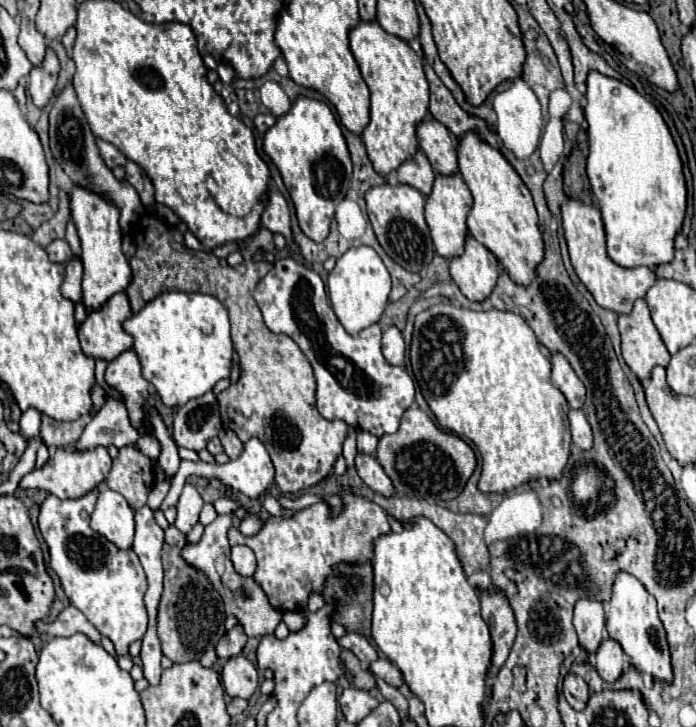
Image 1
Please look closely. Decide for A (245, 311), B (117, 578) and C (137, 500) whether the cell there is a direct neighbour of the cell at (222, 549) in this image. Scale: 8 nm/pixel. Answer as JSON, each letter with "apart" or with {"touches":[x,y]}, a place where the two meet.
{"A":"apart","B":"apart","C":"apart"}

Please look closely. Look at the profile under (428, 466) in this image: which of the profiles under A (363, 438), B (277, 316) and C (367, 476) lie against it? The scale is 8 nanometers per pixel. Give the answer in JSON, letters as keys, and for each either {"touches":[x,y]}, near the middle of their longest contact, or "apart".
{"A":{"touches":[376,446]},"B":{"touches":[399,422]},"C":{"touches":[385,472]}}

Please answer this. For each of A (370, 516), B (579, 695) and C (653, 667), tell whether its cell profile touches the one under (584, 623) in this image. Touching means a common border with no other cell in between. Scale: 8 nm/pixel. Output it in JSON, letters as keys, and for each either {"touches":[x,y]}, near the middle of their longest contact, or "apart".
{"A":"apart","B":"apart","C":{"touches":[605,618]}}

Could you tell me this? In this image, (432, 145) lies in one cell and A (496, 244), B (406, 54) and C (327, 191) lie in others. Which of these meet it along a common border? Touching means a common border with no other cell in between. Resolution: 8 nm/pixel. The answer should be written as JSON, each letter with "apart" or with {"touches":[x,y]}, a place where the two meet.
{"A":{"touches":[456,154]},"B":{"touches":[415,130]},"C":"apart"}

